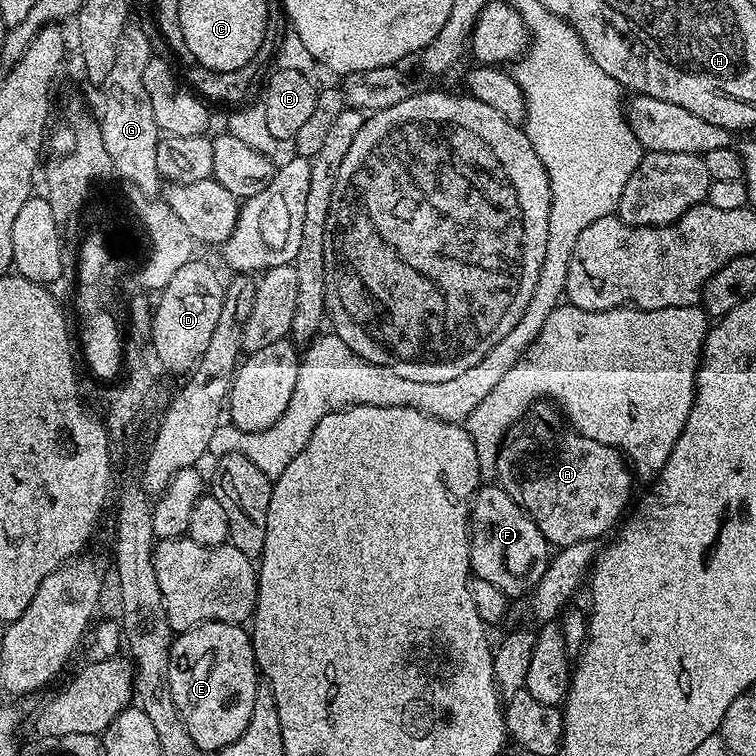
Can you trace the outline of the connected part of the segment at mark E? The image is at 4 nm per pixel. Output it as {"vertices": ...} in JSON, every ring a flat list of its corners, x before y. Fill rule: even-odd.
{"vertices":[[215,620,214,622,206,622,199,624,196,628,190,629,188,632,179,633,173,639,172,648,169,650,169,680,170,694,173,696,174,706,177,707,177,713,182,718,182,722,186,726,186,730,190,734,190,738,194,738,194,742,206,754,219,753,220,749,230,746,235,740,240,740,242,734,246,730,246,726,250,722,250,714,254,714,254,698,256,697,256,685,258,683,258,669,256,659,254,658,254,650,252,649,251,635,239,624,223,624]]}

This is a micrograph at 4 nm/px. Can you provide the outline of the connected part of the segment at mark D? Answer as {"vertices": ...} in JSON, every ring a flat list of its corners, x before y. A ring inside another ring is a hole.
{"vertices":[[193,258,175,272,174,278,170,278,164,288,159,289,160,301,154,304,150,316,150,333,152,348,166,371,184,374,195,368,200,355,210,343,214,326,218,326,225,287,225,281,216,277,210,265,203,264,199,258]]}

